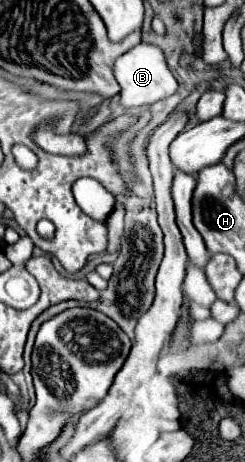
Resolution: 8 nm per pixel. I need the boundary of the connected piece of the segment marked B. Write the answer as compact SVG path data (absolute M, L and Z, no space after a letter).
M138 43L128 53L118 57L116 63L114 63L114 75L116 75L116 79L122 87L122 93L120 93L122 99L120 101L122 101L124 107L152 105L160 99L170 97L178 89L178 83L176 83L170 67L168 67L164 51L156 45L150 45L150 43Z

